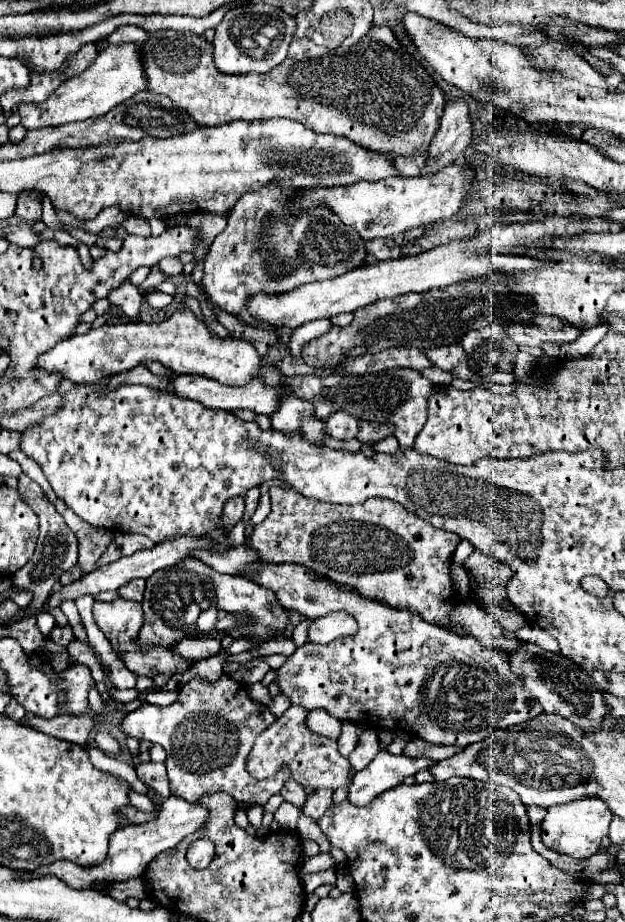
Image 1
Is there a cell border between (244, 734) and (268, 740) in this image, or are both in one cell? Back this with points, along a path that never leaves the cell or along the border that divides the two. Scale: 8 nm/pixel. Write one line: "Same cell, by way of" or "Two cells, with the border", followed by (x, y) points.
Two cells, with the border (278, 719), (271, 723), (257, 737), (249, 753), (246, 768), (255, 779), (266, 779), (276, 774), (282, 766), (286, 766), (291, 770), (293, 778)

